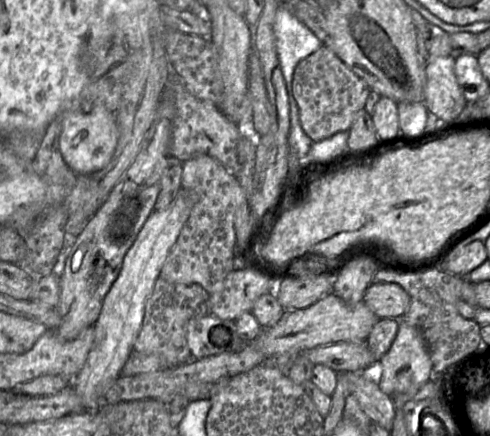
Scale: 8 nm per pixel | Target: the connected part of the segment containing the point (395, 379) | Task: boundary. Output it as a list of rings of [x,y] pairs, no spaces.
[[[399,320],[397,335],[390,349],[381,358],[380,389],[388,396],[414,393],[432,378],[432,361],[419,328]]]

